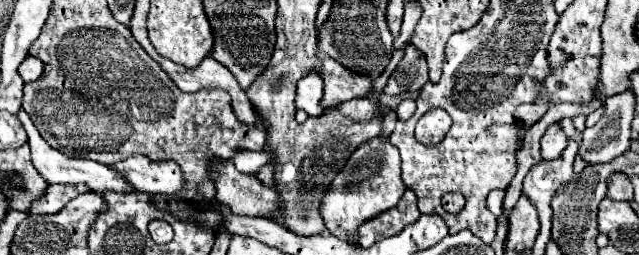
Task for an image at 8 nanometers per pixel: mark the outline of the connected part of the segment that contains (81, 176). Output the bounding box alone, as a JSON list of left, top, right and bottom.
[19,109,131,193]

